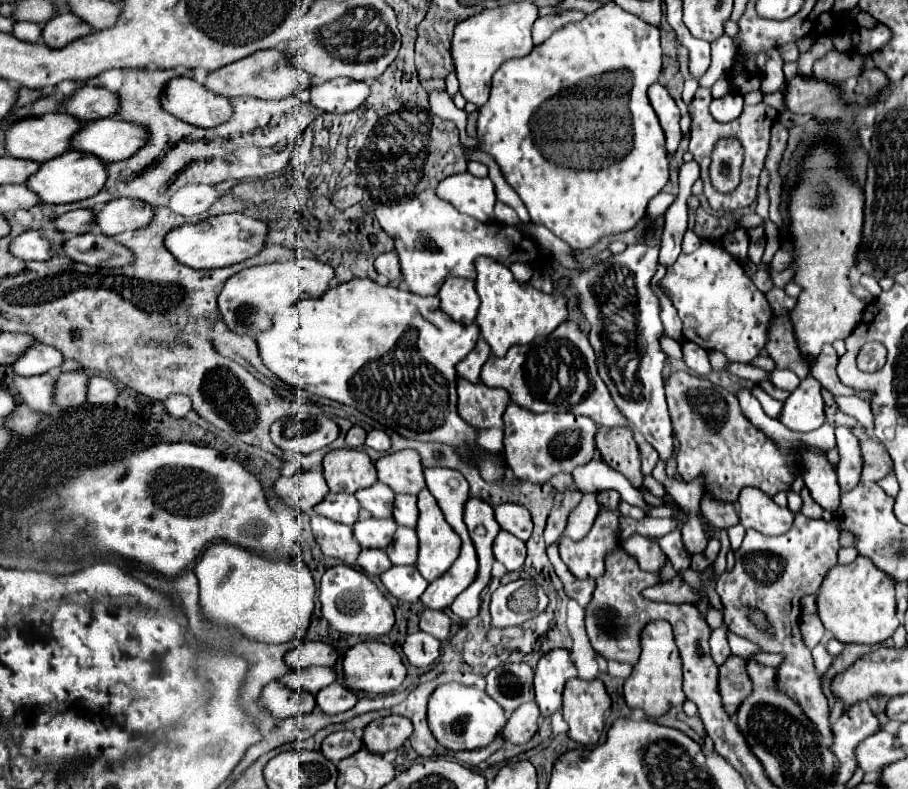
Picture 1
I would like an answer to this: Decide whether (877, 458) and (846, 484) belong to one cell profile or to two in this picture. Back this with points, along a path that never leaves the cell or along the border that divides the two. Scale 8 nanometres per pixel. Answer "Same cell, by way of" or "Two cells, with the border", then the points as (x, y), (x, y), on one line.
Two cells, with the border (851, 429), (851, 431), (860, 439), (861, 457), (864, 459), (861, 483)

